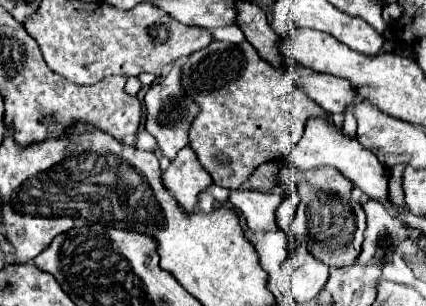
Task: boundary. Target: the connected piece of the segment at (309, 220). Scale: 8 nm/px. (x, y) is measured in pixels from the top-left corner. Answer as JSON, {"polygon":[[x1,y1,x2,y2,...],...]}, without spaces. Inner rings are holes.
{"polygon":[[279,162,277,184,285,184,289,190,297,190,301,202,297,206,297,218,293,222,295,236,307,246,313,256,319,256,325,264,351,264,357,260,363,244,365,212,363,206,351,200,351,182,335,168,295,170,285,162],[283,170,287,176,283,178]]}

